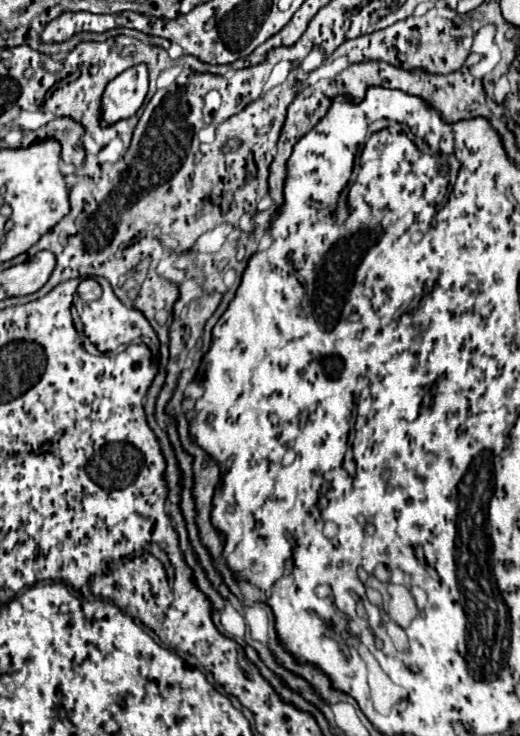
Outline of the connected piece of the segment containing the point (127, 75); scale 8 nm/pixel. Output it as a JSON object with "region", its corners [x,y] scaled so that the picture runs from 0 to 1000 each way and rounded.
{"region":[[[277,86],[242,94],[215,107],[196,132],[196,170],[254,159],[285,126],[285,91]]]}

